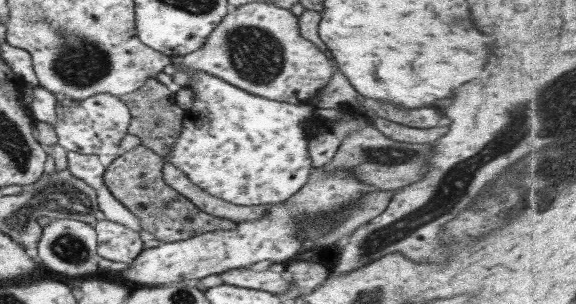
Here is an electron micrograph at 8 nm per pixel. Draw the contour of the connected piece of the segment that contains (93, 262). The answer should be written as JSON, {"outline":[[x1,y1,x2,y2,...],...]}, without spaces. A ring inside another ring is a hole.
{"outline":[[55,218,43,226,43,232,36,246,40,264,48,271,83,280,93,278,98,271,99,261,102,259,97,252,98,234,90,223,67,218]]}

